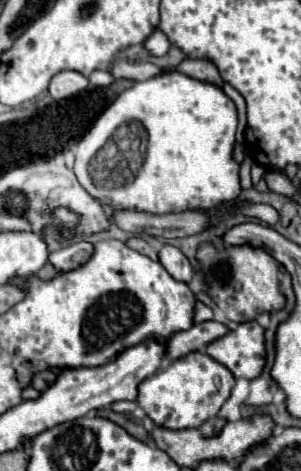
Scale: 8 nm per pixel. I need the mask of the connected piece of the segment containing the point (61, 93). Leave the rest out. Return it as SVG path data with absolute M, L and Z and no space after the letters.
M61 71L57 73L49 83L49 93L53 99L65 99L71 95L77 95L89 85L87 77L83 77L77 71Z

